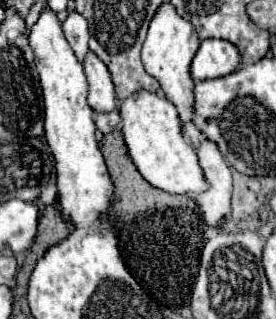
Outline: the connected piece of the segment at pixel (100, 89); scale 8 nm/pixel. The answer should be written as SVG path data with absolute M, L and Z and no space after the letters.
M89 52L83 62L83 68L85 68L87 82L89 82L87 102L91 110L97 114L115 110L117 98L115 98L115 90L113 90L113 82L111 82L107 66L93 52Z

